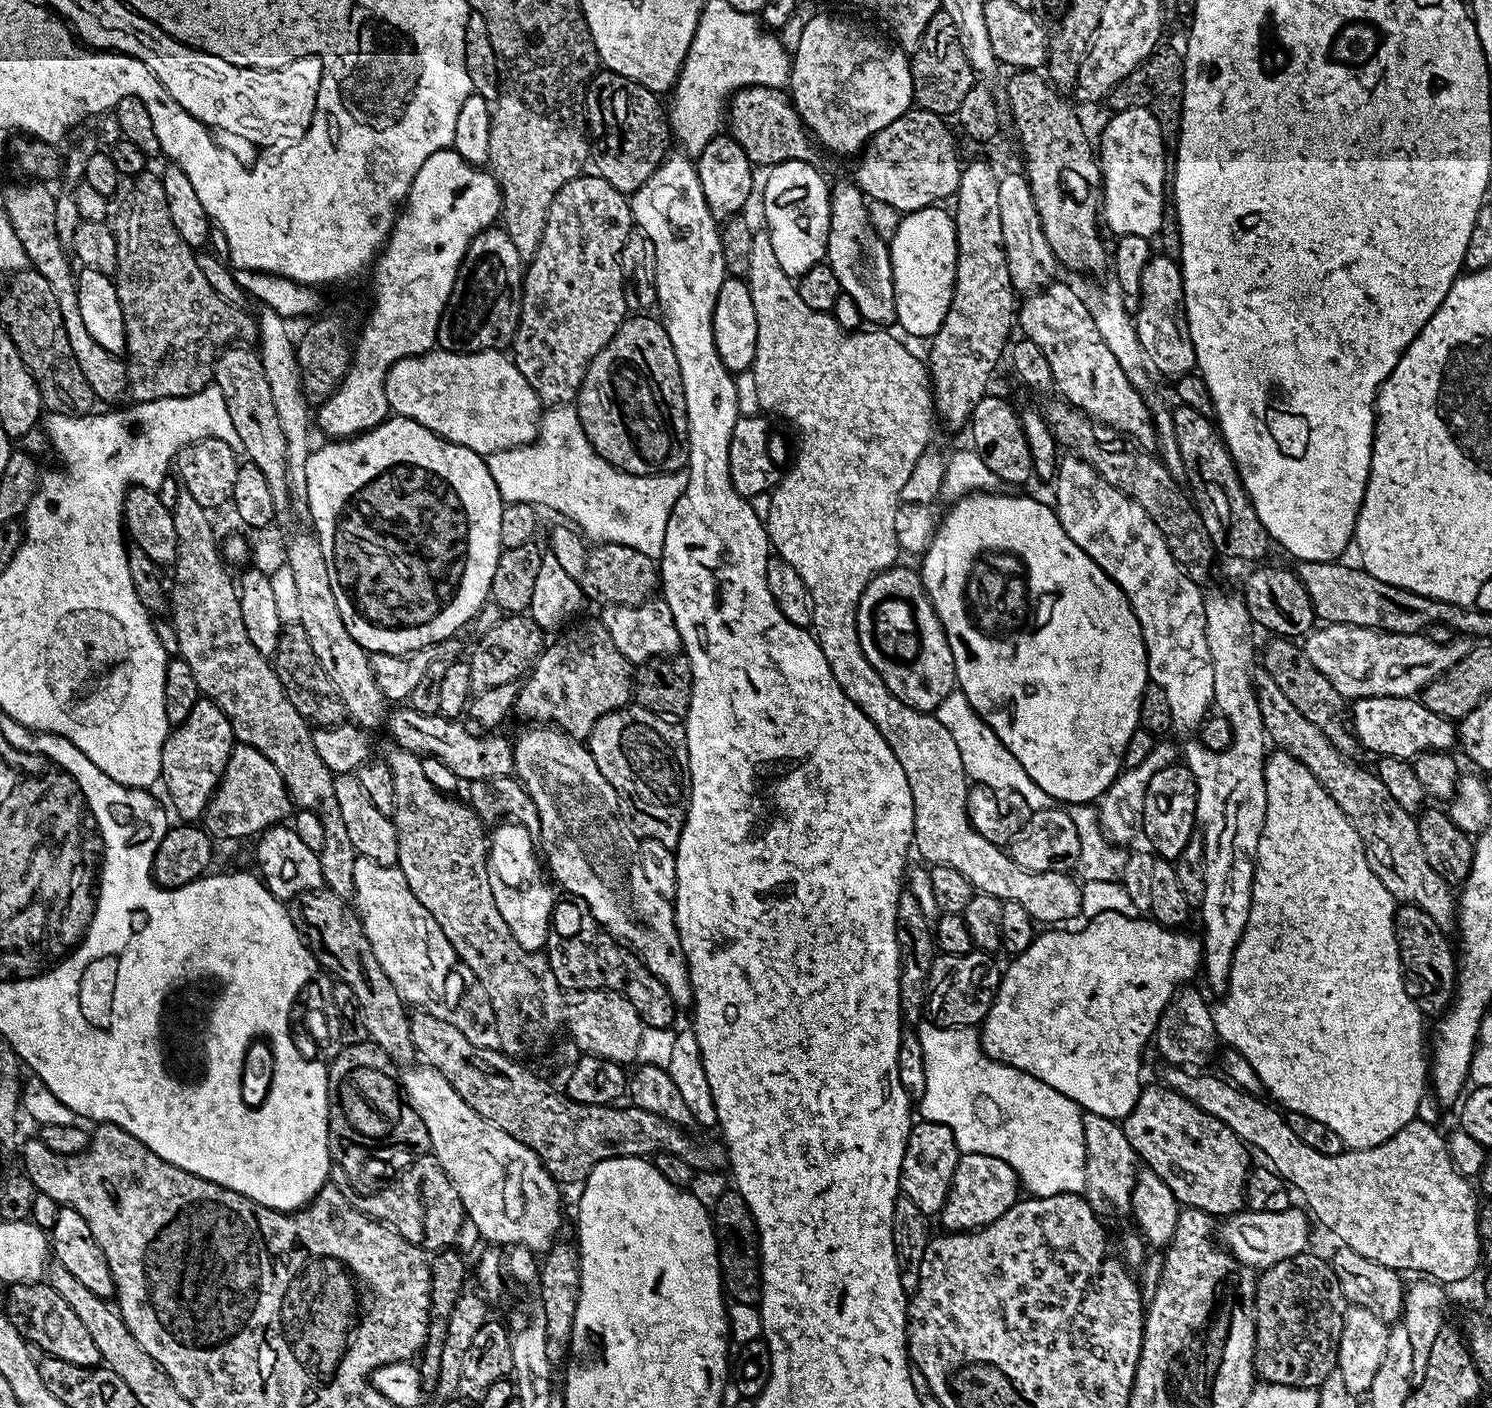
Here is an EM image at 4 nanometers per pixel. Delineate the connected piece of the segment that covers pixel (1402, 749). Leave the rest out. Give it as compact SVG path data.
M1375 696L1355 701L1350 708L1350 727L1362 749L1369 748L1376 752L1377 757L1393 756L1399 760L1411 761L1421 752L1446 752L1458 740L1458 728L1453 721L1446 719L1442 714L1434 714L1434 710L1426 710L1426 706L1410 696Z

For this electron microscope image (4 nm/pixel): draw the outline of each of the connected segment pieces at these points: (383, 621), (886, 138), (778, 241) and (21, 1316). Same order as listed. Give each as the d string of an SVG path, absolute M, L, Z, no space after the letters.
M389 415L387 420L384 420L377 428L372 428L368 432L362 432L358 436L349 436L347 438L336 438L331 442L324 442L319 446L313 447L312 453L308 455L306 462L306 490L308 491L308 511L307 515L312 516L311 527L314 529L314 535L320 539L322 546L322 558L326 558L326 570L330 574L330 590L334 590L334 602L338 602L338 614L342 618L342 622L346 626L346 630L350 630L350 638L354 638L354 642L358 642L364 647L364 651L371 654L373 652L385 652L386 654L398 654L405 656L407 652L413 652L419 648L425 648L431 644L438 644L442 640L453 639L463 624L468 624L477 619L480 614L480 609L485 604L489 603L490 593L492 590L492 579L494 578L494 566L498 566L498 558L500 557L502 547L499 542L499 530L501 527L502 510L505 505L504 499L498 494L498 486L494 486L494 478L490 478L490 470L488 462L480 453L470 450L461 444L452 444L449 440L444 440L436 433L430 431L426 426L419 424L417 420L411 420L405 416Z
M911 107L903 112L897 120L890 122L878 134L874 134L872 139L864 145L859 153L856 164L856 177L854 183L868 200L887 202L889 206L894 206L901 214L917 212L923 208L930 208L939 205L940 200L955 197L960 185L960 169L962 159L956 153L956 142L952 138L952 132L947 128L945 117L928 112L924 108Z
M787 160L781 164L771 165L767 169L768 177L764 180L764 220L768 223L766 235L774 246L774 255L778 257L778 266L787 276L798 278L810 266L821 263L828 250L828 227L832 202L829 181L824 181L822 173L815 163L807 160Z
M37 1282L34 1284L13 1284L10 1292L12 1292L12 1297L8 1300L6 1315L13 1326L23 1334L29 1345L35 1346L37 1349L40 1347L41 1353L56 1356L60 1360L83 1368L94 1368L101 1363L98 1346L94 1346L94 1338L90 1338L86 1326L82 1326L78 1314L74 1314L74 1310L70 1310L70 1306L58 1294L58 1290L54 1290L47 1282Z

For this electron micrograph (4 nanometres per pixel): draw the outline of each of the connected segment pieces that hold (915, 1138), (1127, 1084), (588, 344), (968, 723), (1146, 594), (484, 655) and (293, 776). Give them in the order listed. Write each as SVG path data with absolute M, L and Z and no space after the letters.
M929 1120L913 1123L902 1154L900 1192L908 1195L909 1202L913 1204L911 1207L915 1211L923 1212L928 1218L939 1213L940 1207L946 1202L946 1194L954 1176L954 1166L959 1162L961 1155L950 1126Z
M1107 912L1091 917L1087 921L1085 928L1080 928L1077 932L1060 932L1064 930L1044 930L1044 933L1033 935L1032 941L1026 946L1024 952L1015 953L1012 960L1003 969L1000 985L996 988L990 1010L984 1015L982 1023L979 1025L980 1044L984 1052L991 1060L997 1060L1003 1064L1010 1064L1013 1068L1022 1070L1058 1090L1066 1098L1070 1098L1084 1112L1093 1112L1101 1115L1102 1118L1117 1122L1123 1122L1134 1110L1134 1102L1138 1102L1142 1081L1140 1081L1140 1055L1144 1052L1144 1043L1153 1039L1156 1031L1156 1023L1160 1020L1160 1015L1164 1012L1164 1007L1172 1001L1181 986L1187 985L1202 968L1202 944L1199 939L1187 936L1187 931L1163 928L1151 918L1126 918L1122 914Z
M581 174L575 176L573 180L567 180L558 190L554 202L548 211L548 221L546 230L542 234L542 242L534 254L532 260L527 261L526 271L524 273L524 292L520 296L520 317L518 318L518 328L514 334L510 345L510 355L512 361L518 366L522 378L534 389L536 396L544 406L559 406L562 404L572 404L575 401L576 393L580 390L580 383L588 369L588 363L593 360L600 351L614 338L616 331L620 329L620 324L629 315L624 297L624 279L622 278L622 266L620 265L620 255L622 246L626 238L631 236L634 231L634 221L632 219L632 205L629 197L620 192L610 182L606 182L599 174Z
M957 690L942 698L934 715L938 722L942 722L942 726L946 726L946 730L950 730L950 738L954 738L954 743L958 745L958 754L962 754L962 766L969 781L998 788L1002 792L1022 794L1032 810L1053 807L1052 796L1039 788L1030 774L1026 774L1026 770L1022 770L1022 762L1018 762L1018 758L1014 758L1014 754L1010 754L1006 746L1002 746L998 734L994 734L994 730L990 730L990 726L977 714L974 706L970 706L964 692Z
M1068 454L1065 460L1063 457L1057 463L1055 484L1054 507L1062 530L1066 530L1072 541L1124 592L1138 618L1138 626L1142 630L1146 646L1148 678L1151 683L1162 686L1163 692L1166 693L1170 702L1173 729L1177 733L1195 733L1214 704L1214 666L1210 658L1210 648L1206 646L1205 593L1200 592L1201 585L1191 580L1187 572L1174 562L1162 534L1158 534L1158 526L1150 522L1150 514L1146 514L1146 510L1142 510L1138 502L1122 494L1122 490L1110 486L1110 482L1106 482L1079 456Z
M508 614L495 626L483 633L468 660L470 666L470 686L473 693L485 692L494 686L502 686L511 680L519 681L536 663L536 657L546 647L545 629L532 620L528 614Z
M181 490L178 494L178 502L172 507L172 517L174 518L174 531L178 533L178 550L176 551L176 563L171 569L172 572L172 588L170 584L170 623L174 626L174 634L178 638L178 656L179 659L185 660L190 666L191 672L194 674L194 682L198 682L201 697L213 700L222 710L222 714L226 714L226 718L232 727L232 735L237 741L246 746L254 746L254 750L258 750L262 754L266 754L266 758L270 758L270 762L274 762L274 766L278 768L278 774L282 774L282 782L286 782L286 790L291 798L293 805L297 809L305 812L313 812L318 816L318 821L322 824L322 839L324 841L318 844L320 854L320 865L322 866L322 878L324 879L324 887L330 889L334 894L341 896L346 902L353 899L352 891L354 890L354 862L357 858L357 852L353 843L349 839L349 831L346 830L345 823L342 822L341 811L338 808L338 801L334 794L335 775L328 769L326 762L322 762L322 758L318 758L318 750L314 750L314 742L312 741L313 729L308 721L302 718L302 714L298 714L298 710L294 710L294 702L290 702L290 698L286 694L286 690L282 686L282 682L278 678L275 667L270 663L269 657L258 654L258 650L254 650L254 642L250 642L250 637L246 635L246 626L242 623L242 608L240 606L240 593L238 591L237 581L234 576L224 569L226 565L225 557L222 555L221 541L216 541L216 532L212 529L212 520L209 509L198 506L198 502L194 502L194 498L190 498L190 494Z

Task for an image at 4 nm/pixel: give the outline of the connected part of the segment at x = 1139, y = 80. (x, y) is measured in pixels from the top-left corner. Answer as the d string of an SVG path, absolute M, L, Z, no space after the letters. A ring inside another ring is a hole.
M1157 47L1130 75L1114 85L1106 97L1106 104L1112 107L1113 113L1131 108L1150 110L1160 123L1165 149L1172 150L1180 141L1180 115L1184 109L1184 58L1179 51L1164 47Z

